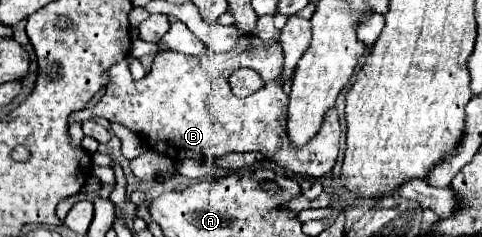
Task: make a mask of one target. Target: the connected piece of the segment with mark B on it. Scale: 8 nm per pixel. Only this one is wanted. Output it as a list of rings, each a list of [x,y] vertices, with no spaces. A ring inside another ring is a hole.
[[[250,34],[243,35],[238,45],[247,46],[235,47],[229,53],[215,53],[207,49],[203,57],[159,51],[151,71],[139,81],[131,79],[129,58],[126,57],[119,65],[111,67],[109,83],[105,87],[107,91],[97,107],[91,109],[93,117],[105,117],[111,123],[125,125],[153,151],[175,161],[211,161],[231,151],[257,151],[263,159],[281,165],[295,179],[317,181],[325,177],[333,169],[339,153],[341,129],[337,111],[331,109],[321,131],[303,149],[295,151],[285,133],[285,111],[289,97],[285,95],[283,87],[277,85],[283,69],[281,45],[277,41],[269,43]],[[242,67],[255,69],[267,85],[263,85],[255,95],[239,99],[229,87],[229,77]]]

